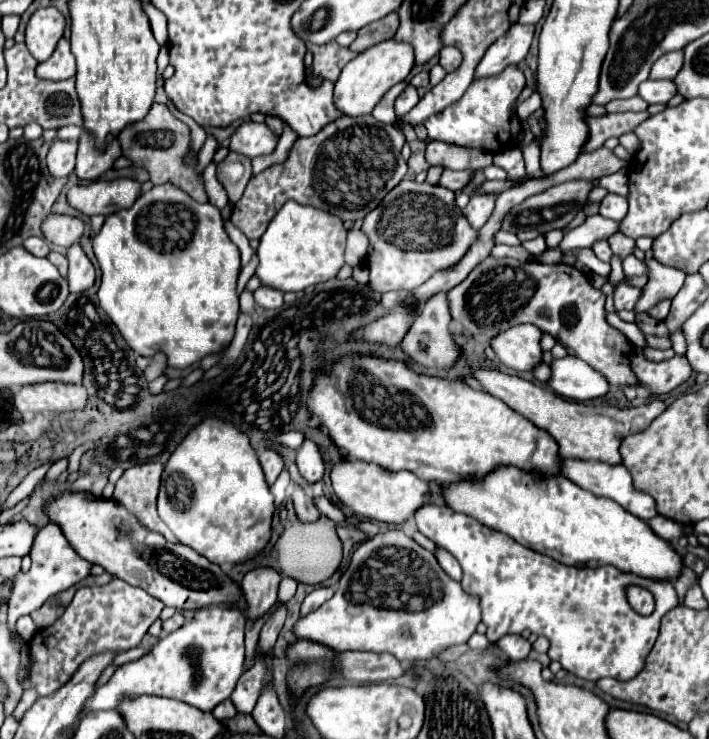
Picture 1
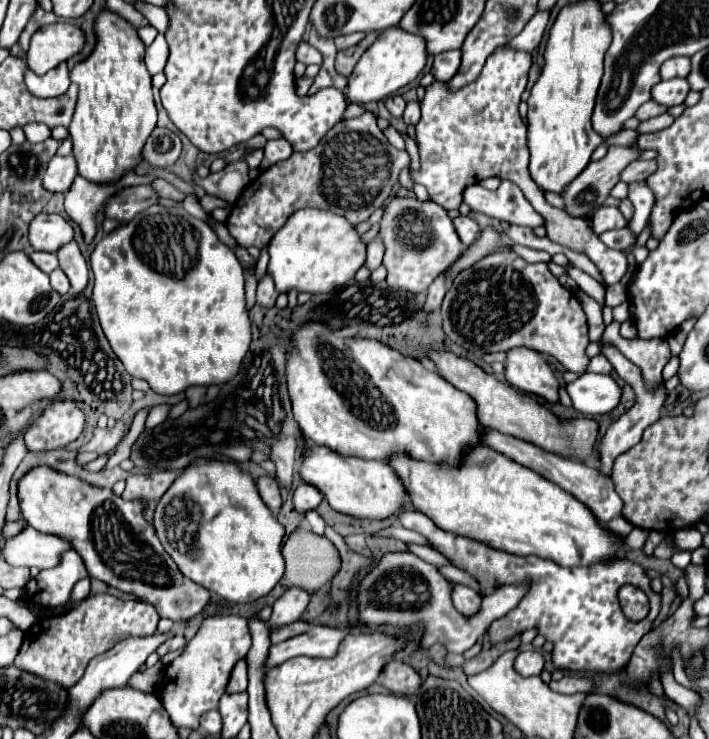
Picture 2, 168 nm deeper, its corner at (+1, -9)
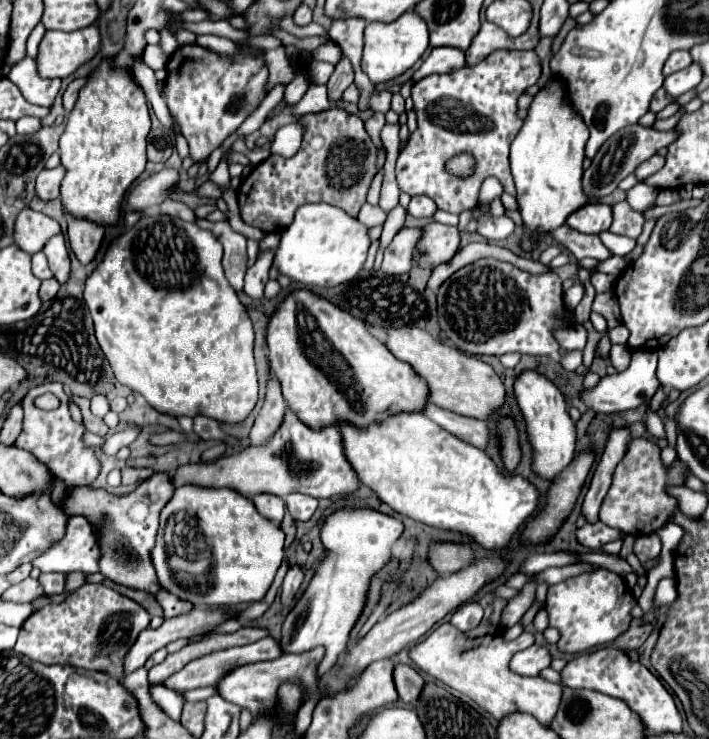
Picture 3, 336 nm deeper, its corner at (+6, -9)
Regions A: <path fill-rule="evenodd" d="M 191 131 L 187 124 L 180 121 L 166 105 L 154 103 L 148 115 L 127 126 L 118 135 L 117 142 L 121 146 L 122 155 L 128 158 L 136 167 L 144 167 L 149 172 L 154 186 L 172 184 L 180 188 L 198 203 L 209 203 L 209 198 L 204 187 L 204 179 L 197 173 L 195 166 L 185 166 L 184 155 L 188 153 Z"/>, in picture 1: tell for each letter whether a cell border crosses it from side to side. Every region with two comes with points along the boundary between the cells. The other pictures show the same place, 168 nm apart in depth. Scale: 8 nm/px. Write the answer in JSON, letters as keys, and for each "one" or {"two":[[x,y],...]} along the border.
{"A":"one"}

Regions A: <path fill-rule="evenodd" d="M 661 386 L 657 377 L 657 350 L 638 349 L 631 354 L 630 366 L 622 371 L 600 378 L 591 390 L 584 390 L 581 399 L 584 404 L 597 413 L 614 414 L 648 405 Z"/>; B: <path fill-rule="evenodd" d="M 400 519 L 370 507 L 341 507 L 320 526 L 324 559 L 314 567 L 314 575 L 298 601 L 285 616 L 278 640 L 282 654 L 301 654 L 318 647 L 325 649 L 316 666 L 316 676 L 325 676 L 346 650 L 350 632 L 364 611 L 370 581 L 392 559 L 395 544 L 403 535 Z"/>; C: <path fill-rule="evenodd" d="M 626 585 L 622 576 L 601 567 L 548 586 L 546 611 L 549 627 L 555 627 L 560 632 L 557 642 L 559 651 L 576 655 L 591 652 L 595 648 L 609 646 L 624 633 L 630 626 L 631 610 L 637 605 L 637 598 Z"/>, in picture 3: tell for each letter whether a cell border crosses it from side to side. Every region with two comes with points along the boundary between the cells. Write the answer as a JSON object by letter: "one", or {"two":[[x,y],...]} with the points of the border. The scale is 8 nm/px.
{"A":"one","B":"one","C":"one"}

